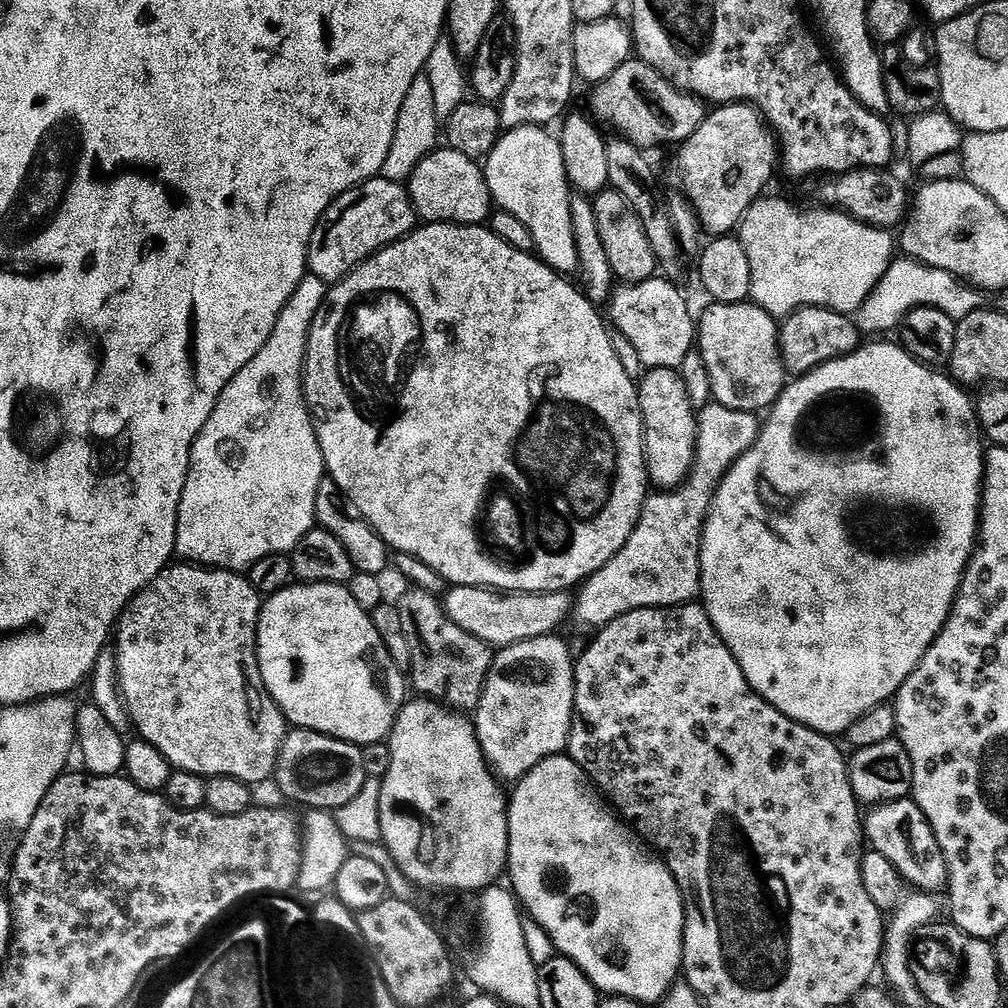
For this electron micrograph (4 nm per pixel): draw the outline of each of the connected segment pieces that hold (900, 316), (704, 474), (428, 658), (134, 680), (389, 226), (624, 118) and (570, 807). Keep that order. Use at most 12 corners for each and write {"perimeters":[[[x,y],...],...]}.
{"perimeters":[[[893,259],[854,313],[861,333],[899,329],[915,308],[958,322],[982,307],[959,276]],[[715,402],[696,461],[649,495],[626,546],[584,581],[603,626],[701,595],[700,544],[724,475],[761,417]],[[407,589],[404,625],[418,647],[421,697],[475,713],[493,649]],[[165,568],[120,689],[173,769],[257,786],[290,731],[249,577]],[[367,180],[320,219],[307,271],[339,284],[409,236],[403,183]],[[629,58],[591,90],[591,115],[645,150],[683,144],[706,115]],[[567,754],[510,792],[510,887],[597,993],[659,1005],[684,895]]]}

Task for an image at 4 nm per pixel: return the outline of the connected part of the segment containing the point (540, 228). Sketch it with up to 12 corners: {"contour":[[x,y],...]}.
{"contour":[[509,129],[485,159],[493,203],[537,255],[579,269],[560,141]]}

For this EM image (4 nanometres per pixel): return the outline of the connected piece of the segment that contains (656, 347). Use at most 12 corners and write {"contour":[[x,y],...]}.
{"contour":[[653,278],[621,287],[611,323],[645,369],[679,370],[698,324]]}

